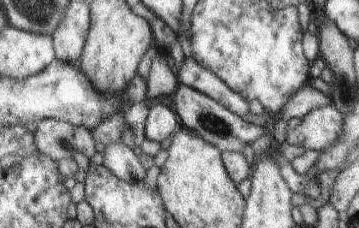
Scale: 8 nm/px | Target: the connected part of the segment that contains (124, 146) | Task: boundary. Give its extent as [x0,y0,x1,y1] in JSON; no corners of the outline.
[105,142,149,182]

